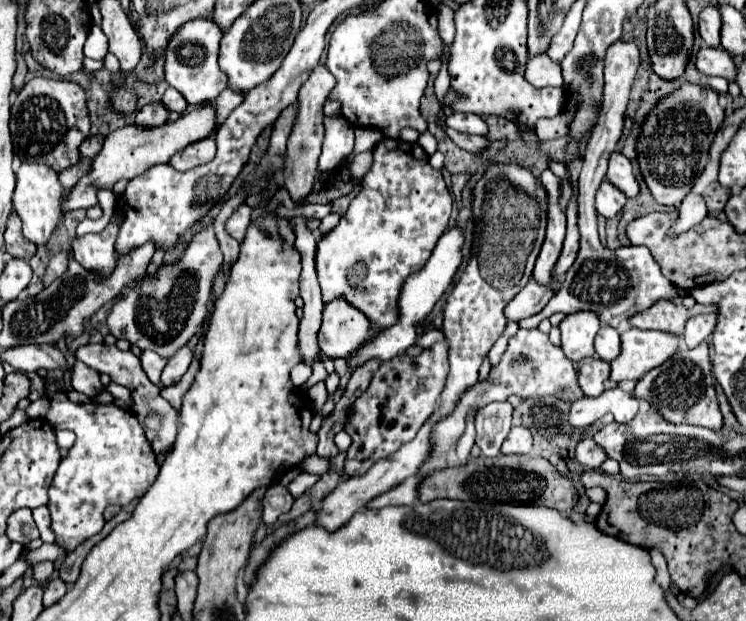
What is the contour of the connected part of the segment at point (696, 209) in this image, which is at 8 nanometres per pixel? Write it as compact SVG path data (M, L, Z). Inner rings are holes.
M689 193L681 207L679 207L679 219L677 223L671 227L671 233L683 233L691 227L695 227L699 221L703 221L703 217L707 215L707 207L705 207L705 201L701 195L695 195L695 193Z

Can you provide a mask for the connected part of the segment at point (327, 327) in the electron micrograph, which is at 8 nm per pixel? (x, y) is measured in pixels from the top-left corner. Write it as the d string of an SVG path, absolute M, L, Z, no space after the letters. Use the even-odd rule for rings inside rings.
M337 299L323 309L323 325L319 329L319 347L329 359L347 357L363 341L369 339L371 325L363 313L347 301Z

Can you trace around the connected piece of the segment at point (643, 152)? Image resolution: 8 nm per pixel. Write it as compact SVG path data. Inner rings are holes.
M687 81L655 103L641 125L635 153L641 175L657 203L677 205L691 191L693 181L707 165L707 153L723 117L719 93Z

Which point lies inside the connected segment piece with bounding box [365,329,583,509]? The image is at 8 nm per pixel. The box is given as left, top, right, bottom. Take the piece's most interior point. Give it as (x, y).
(532, 366)

